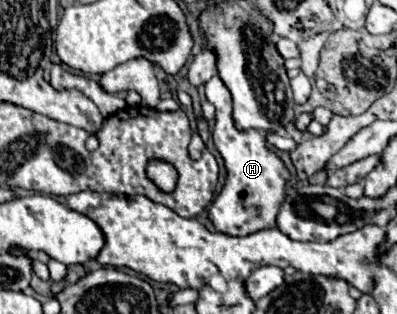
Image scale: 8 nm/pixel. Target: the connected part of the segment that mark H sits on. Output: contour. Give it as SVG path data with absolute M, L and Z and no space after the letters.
M212 76L204 86L208 102L216 106L216 128L212 132L214 144L222 154L228 170L226 184L210 206L210 220L218 232L230 236L248 236L258 230L274 228L280 202L286 194L288 170L282 160L266 148L264 134L260 134L258 130L236 130L232 122L232 98L224 82L218 76Z

